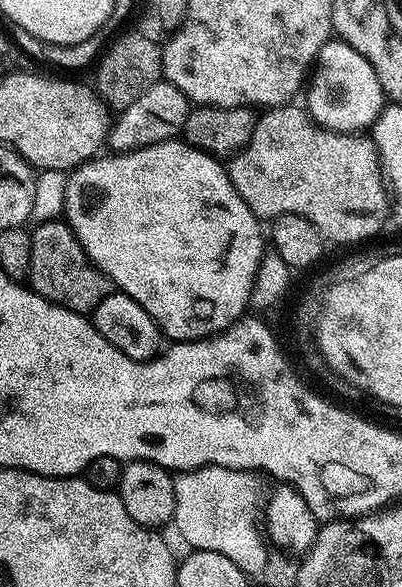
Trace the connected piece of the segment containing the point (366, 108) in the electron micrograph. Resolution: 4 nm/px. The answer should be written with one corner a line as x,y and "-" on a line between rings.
329,39
321,47
306,93
305,108
311,120
332,133
355,135
370,130
385,108
383,87
365,55
357,55
353,47
338,39

